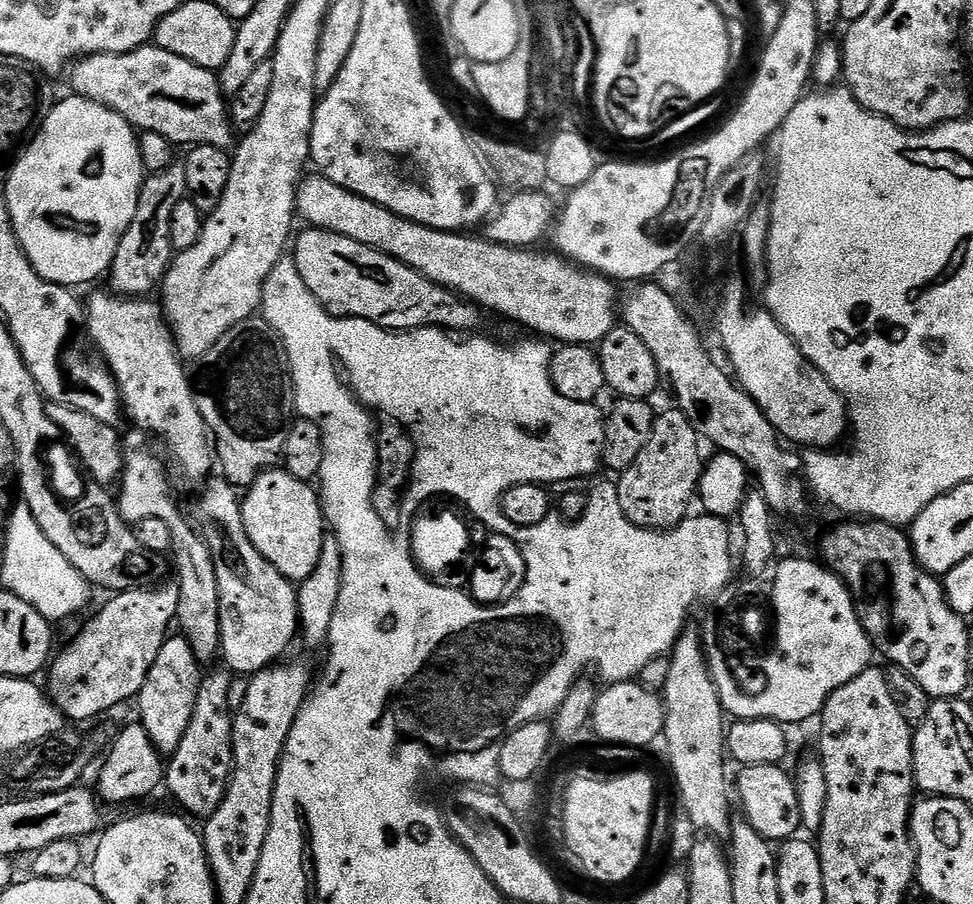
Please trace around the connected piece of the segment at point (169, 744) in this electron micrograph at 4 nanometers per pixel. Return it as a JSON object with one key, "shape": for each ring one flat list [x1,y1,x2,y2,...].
{"shape":[[182,634,169,635,154,666,150,666,150,674,146,674,146,682,138,697,139,723,143,724,150,734,150,740,165,758,171,757,178,750,178,742,182,742,182,734,186,726,190,726,190,718,194,714,194,706,200,693,201,679,202,665,188,639]]}

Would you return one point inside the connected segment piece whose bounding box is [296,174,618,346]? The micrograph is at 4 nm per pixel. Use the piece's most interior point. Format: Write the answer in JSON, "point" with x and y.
{"point":[549,295]}

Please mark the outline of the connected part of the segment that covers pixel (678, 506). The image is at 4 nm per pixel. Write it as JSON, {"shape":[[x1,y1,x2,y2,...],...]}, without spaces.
{"shape":[[671,410,672,412,660,412,654,422,654,430,650,434,650,442,646,442,646,450,638,454,638,458,625,472,619,473,620,485,615,485,614,491,618,494,622,510,630,522,637,524,639,528,651,528,653,530,667,530,681,524,689,515,688,507,692,500,697,499,700,487,700,476,704,472,705,457,700,457,700,444,702,437,696,431,696,425,685,412]]}

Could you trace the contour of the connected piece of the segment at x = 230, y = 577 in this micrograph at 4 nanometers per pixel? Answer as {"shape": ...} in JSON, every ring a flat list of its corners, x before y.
{"shape":[[223,478,209,479,203,488,200,516,208,524,217,524,224,535,224,541,220,548,218,544,215,553,222,660,229,664,227,667,233,673,255,674,283,661,296,636,298,640,301,631,298,588,270,562,266,562,254,542,250,542,244,525,244,506,237,489]]}

